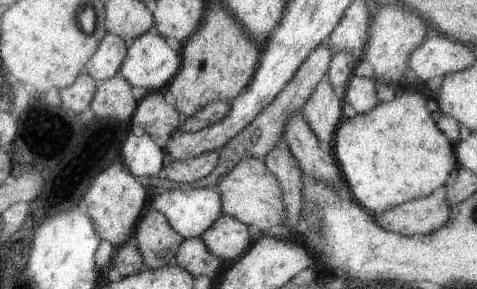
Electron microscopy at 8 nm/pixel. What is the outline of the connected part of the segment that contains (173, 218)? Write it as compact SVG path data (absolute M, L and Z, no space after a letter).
M194 186L156 194L152 209L159 211L184 239L201 237L223 215L219 193Z

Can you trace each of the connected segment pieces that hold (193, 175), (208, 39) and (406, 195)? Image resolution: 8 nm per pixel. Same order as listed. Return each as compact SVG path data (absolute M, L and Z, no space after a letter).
M219 152L203 153L195 158L175 159L172 164L164 166L162 172L166 179L184 184L196 184L209 176L219 162Z
M209 4L201 26L181 48L181 68L164 89L164 96L179 114L186 117L194 115L208 102L231 101L249 86L259 64L260 49L223 4Z
M353 74L347 87L341 92L343 102L352 106L358 115L354 119L344 117L339 123L333 139L332 153L347 194L374 216L401 203L432 195L437 188L445 185L452 170L457 167L454 145L434 123L431 112L426 107L428 100L418 92L404 89L392 102L381 102L377 98L375 83L374 79L358 78Z

